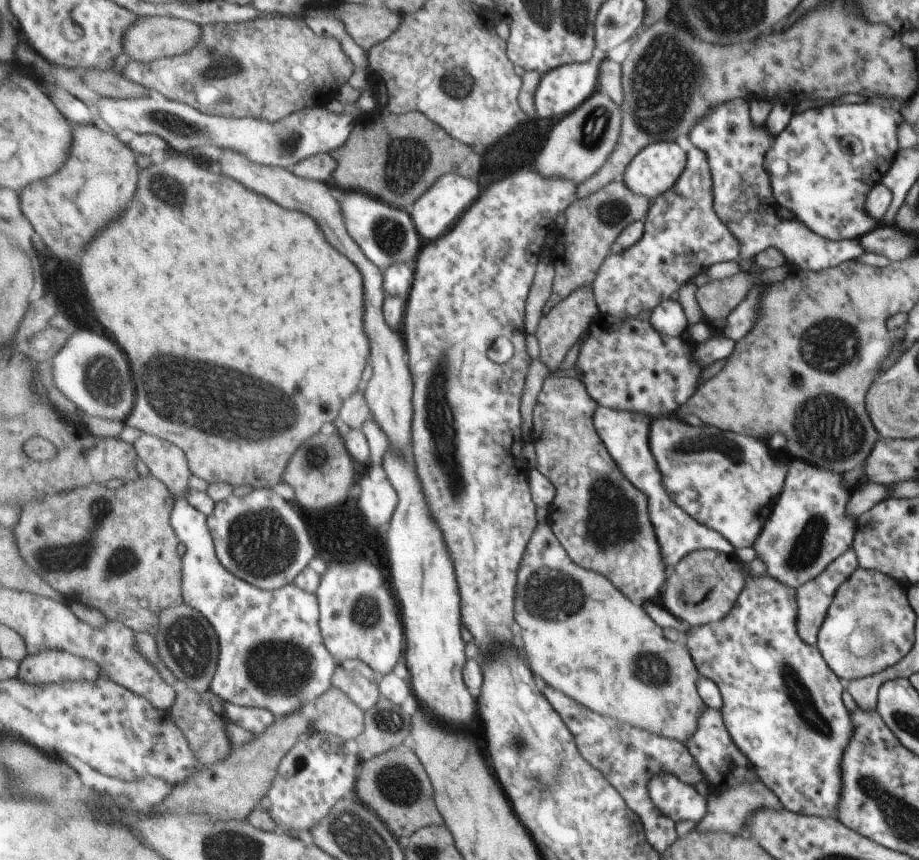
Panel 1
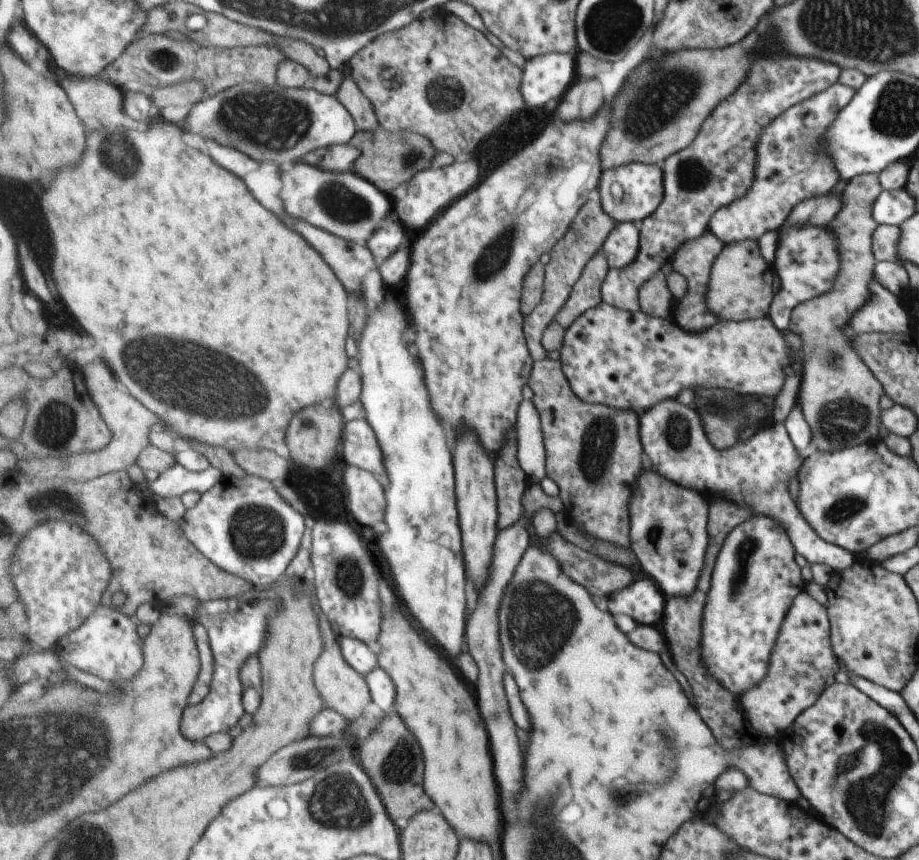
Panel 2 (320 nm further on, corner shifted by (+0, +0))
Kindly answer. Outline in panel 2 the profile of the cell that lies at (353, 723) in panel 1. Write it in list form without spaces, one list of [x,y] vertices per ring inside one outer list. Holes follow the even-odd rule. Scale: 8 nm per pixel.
[[[322,612],[321,622],[323,622],[323,636],[327,638],[327,649],[323,651],[314,666],[315,682],[325,699],[326,706],[334,708],[337,712],[347,717],[349,721],[357,720],[361,717],[361,712],[365,706],[369,706],[372,701],[370,686],[364,677],[355,667],[352,667],[343,656],[340,638],[333,630],[330,620]]]

